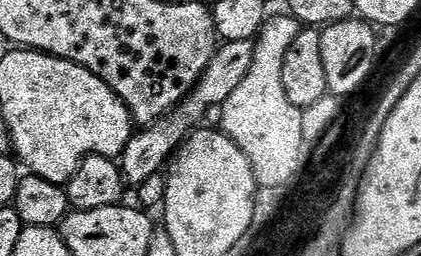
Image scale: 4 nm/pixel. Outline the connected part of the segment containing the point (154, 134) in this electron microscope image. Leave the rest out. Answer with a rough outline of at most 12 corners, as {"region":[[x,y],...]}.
{"region":[[254,42],[220,44],[189,96],[134,132],[126,186],[162,172],[213,108],[247,79]]}

